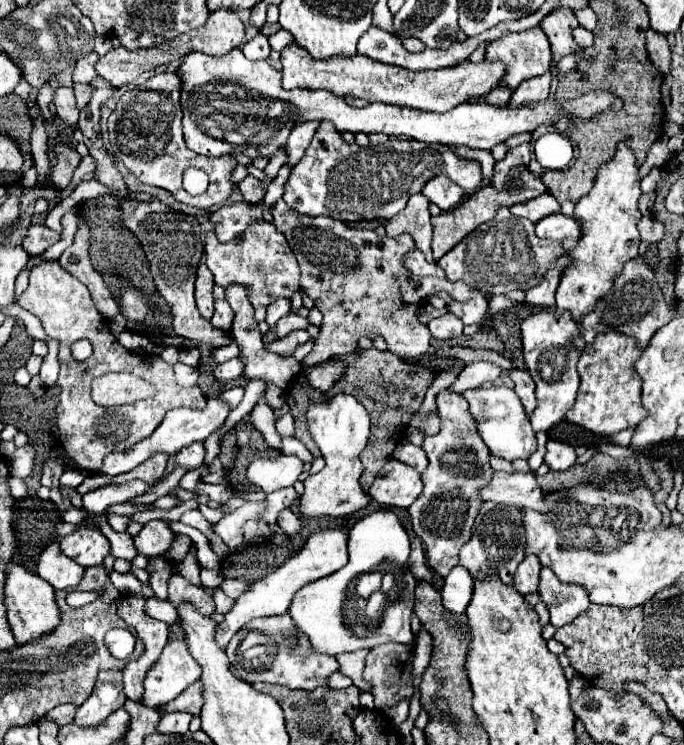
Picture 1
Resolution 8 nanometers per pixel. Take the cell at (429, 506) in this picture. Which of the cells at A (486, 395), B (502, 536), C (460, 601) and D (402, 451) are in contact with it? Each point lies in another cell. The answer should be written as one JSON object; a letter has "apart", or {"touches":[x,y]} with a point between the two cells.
{"A":{"touches":[475,422]},"B":{"touches":[471,532]},"C":{"touches":[451,569]},"D":{"touches":[426,457]}}

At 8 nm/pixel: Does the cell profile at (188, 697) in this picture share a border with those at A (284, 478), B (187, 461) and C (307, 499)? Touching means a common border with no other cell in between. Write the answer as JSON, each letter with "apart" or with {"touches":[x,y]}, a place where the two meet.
{"A":"apart","B":"apart","C":"apart"}

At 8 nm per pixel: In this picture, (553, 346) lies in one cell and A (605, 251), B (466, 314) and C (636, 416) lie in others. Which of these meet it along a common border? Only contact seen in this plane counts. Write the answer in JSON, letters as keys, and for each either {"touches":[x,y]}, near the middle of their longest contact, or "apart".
{"A":{"touches":[562,312]},"B":"apart","C":{"touches":[578,386]}}

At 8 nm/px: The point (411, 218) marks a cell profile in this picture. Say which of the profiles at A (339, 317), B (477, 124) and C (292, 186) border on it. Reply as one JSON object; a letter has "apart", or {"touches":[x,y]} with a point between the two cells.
{"A":{"touches":[402,234]},"B":"apart","C":{"touches":[394,214]}}

